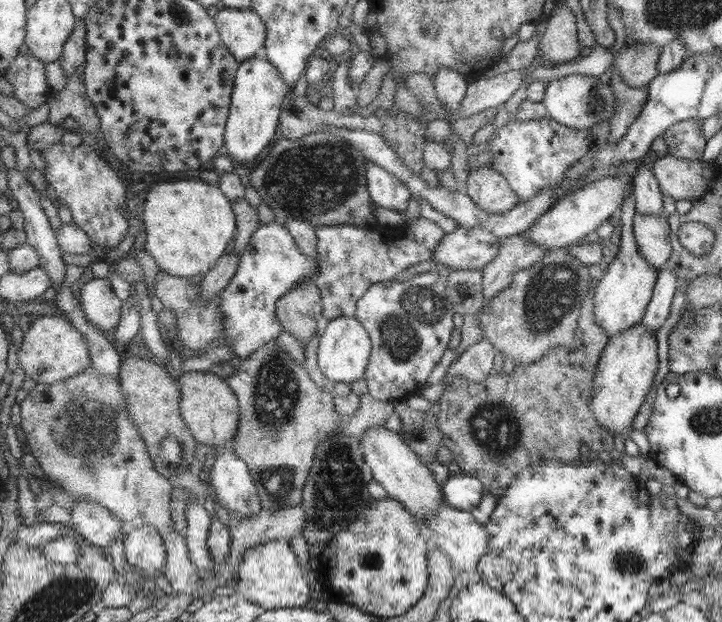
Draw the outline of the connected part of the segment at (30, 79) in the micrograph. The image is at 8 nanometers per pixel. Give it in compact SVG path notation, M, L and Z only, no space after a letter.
M30 50L7 70L6 80L13 86L14 97L31 109L43 106L53 93L47 82L46 64Z

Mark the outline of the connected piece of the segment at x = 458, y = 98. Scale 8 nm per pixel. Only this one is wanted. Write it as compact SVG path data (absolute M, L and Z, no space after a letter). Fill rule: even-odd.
M445 68L435 76L435 88L438 101L444 107L460 110L467 95L468 81L462 73Z

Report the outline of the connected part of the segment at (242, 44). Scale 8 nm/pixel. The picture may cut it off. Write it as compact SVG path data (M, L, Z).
M225 8L214 15L214 18L221 38L238 60L242 62L263 56L268 27L257 11Z

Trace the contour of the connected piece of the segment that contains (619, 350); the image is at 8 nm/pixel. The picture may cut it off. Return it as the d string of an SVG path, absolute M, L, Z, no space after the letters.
M641 322L633 325L632 328L625 329L621 334L615 334L608 338L608 345L600 354L600 360L596 365L595 380L592 386L591 411L598 426L612 433L617 432L617 434L628 430L653 382L657 363L656 340L647 326Z

